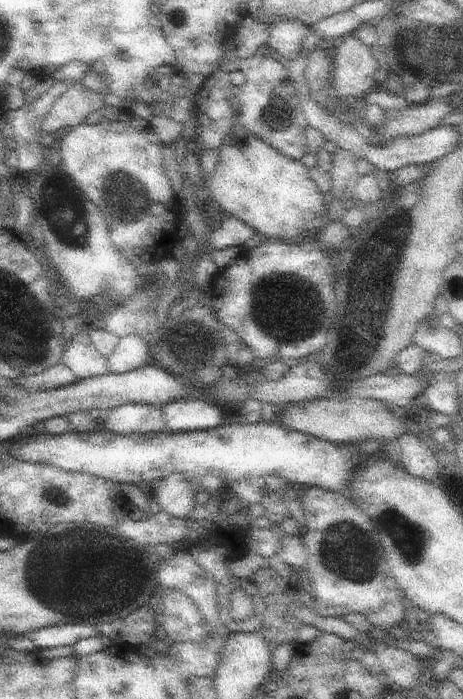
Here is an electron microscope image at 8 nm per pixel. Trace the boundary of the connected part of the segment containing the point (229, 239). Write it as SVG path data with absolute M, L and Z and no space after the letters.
M231 216L222 221L220 226L209 234L204 247L218 250L233 246L242 248L242 244L244 244L248 238L257 235L255 230L250 228L245 222L242 222L235 216Z

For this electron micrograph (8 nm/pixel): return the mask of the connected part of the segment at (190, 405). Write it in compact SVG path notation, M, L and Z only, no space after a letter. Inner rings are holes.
M194 397L173 400L163 408L168 431L194 432L210 430L226 422L218 404Z

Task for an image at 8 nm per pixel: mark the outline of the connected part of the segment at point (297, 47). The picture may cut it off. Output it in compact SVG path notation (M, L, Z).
M296 19L274 21L269 24L267 45L291 61L300 54L303 40L312 30L313 28Z

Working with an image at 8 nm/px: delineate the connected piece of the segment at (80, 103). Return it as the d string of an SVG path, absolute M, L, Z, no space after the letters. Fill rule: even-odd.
M80 80L74 82L64 94L60 95L42 121L43 134L53 135L61 128L71 129L83 123L92 112L100 110L107 104L104 97L103 93L92 91Z

